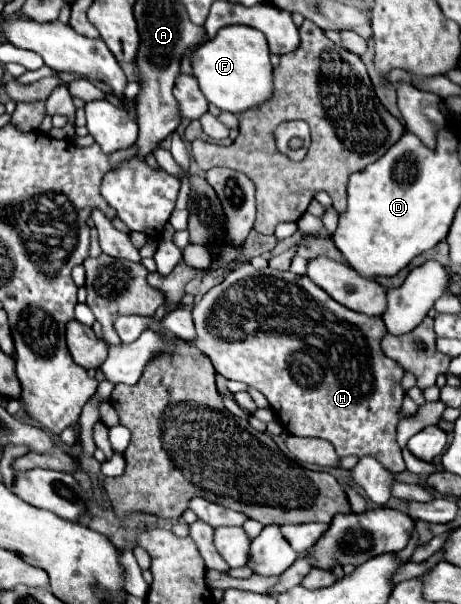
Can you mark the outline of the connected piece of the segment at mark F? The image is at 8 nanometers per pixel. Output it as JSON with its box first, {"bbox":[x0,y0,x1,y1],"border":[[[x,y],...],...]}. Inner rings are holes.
{"bbox":[193,26,273,114],"border":[[[225,26],[217,32],[213,40],[197,46],[193,56],[193,76],[199,82],[205,98],[221,110],[241,114],[249,108],[257,108],[269,100],[273,94],[273,66],[271,52],[265,36],[257,28],[245,26]]]}

